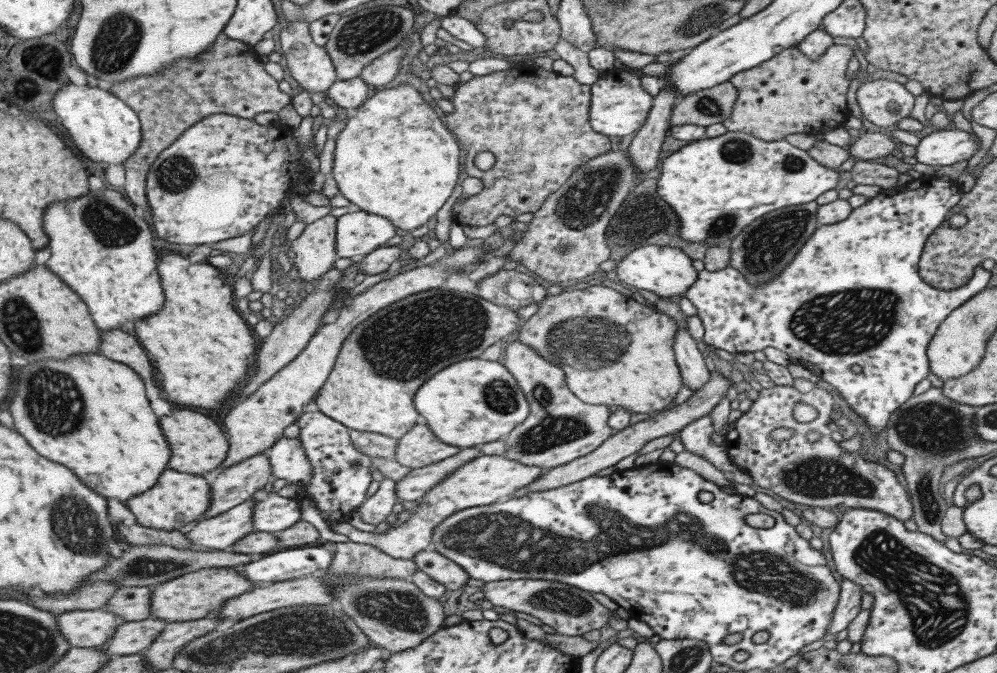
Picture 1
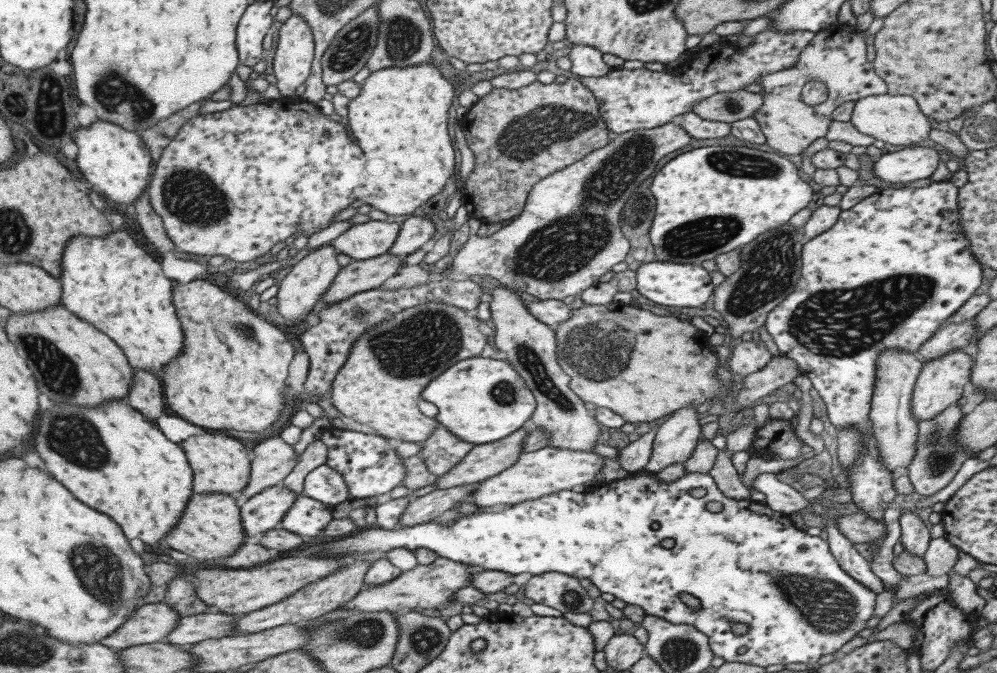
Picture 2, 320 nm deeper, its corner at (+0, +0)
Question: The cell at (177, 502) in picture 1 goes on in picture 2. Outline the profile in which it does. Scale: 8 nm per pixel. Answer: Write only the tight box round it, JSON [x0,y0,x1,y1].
[162,492,245,565]

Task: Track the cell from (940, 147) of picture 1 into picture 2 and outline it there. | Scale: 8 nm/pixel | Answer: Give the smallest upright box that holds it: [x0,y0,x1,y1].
[873,146,939,182]

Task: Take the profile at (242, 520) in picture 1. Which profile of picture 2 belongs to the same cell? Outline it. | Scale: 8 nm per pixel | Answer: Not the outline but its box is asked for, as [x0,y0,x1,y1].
[240,484,295,536]

